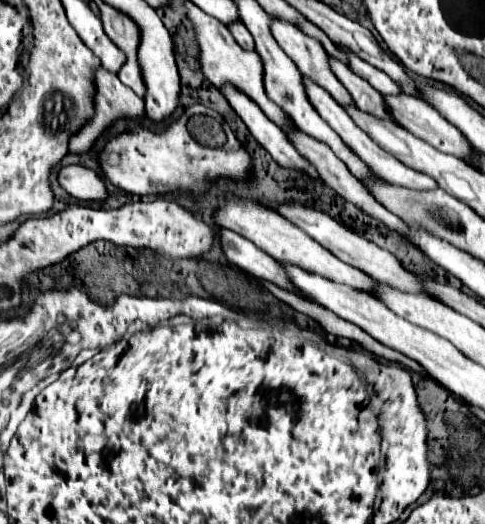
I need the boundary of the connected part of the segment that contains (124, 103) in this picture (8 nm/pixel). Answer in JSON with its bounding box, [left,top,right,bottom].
[69,67,145,153]

